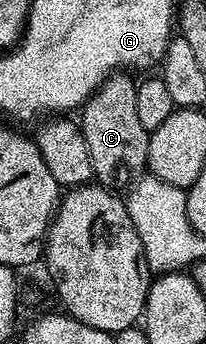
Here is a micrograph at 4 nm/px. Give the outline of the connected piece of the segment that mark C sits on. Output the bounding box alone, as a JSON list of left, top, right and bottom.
[80,75,150,190]

